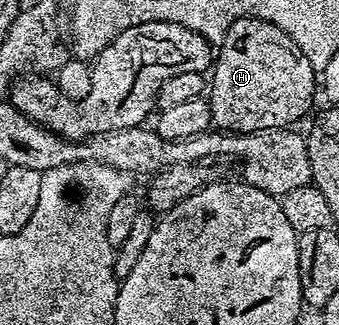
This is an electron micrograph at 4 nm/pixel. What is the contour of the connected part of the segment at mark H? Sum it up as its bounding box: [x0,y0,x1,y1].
[206,16,318,134]

